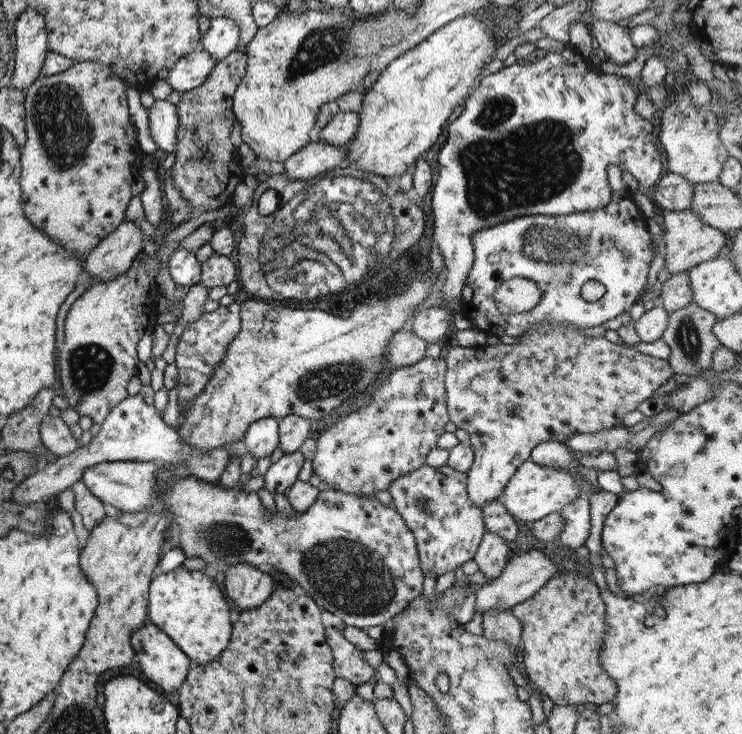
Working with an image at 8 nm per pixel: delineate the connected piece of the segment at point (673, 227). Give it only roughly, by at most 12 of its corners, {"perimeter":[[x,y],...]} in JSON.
{"perimeter":[[693,210],[664,211],[670,275],[713,260],[724,232]]}

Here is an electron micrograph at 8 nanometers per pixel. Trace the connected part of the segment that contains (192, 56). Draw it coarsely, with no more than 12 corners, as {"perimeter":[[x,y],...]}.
{"perimeter":[[199,49],[167,68],[177,92],[201,86],[216,62]]}

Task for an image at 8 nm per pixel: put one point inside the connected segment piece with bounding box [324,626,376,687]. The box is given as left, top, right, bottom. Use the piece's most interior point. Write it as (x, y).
(347, 663)

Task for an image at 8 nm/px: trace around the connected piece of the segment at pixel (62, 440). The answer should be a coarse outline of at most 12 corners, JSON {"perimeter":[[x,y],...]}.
{"perimeter":[[45,416],[42,445],[57,457],[79,448],[60,417]]}

